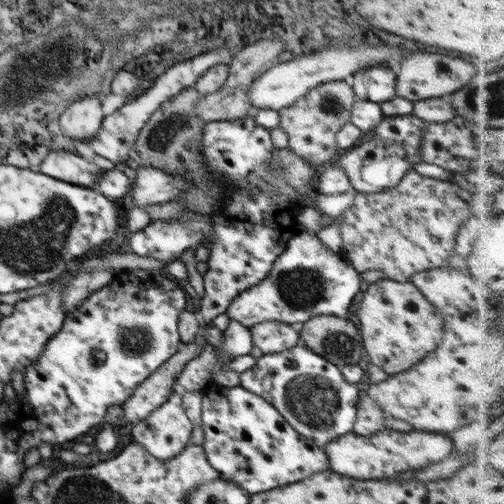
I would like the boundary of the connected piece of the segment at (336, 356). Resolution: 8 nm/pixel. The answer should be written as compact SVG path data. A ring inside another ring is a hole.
M313 316L296 326L300 344L337 367L356 365L365 349L360 331L347 317Z

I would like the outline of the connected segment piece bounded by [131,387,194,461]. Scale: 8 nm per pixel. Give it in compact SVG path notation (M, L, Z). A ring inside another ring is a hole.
M182 387L174 388L168 400L156 408L154 412L151 412L144 420L139 420L131 431L133 442L142 445L148 451L148 454L160 461L173 459L180 454L189 444L190 436L192 436L194 427L190 423L188 416L186 416L184 405L182 404L184 392L185 389Z

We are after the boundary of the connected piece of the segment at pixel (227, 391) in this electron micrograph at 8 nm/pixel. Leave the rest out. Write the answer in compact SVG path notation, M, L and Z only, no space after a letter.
M212 384L202 392L203 449L219 478L244 488L251 495L289 485L330 469L326 450L288 424L261 396L242 385Z

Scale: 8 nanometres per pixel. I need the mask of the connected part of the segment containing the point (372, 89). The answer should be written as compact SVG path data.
M384 66L364 68L356 72L351 77L350 84L358 99L380 103L388 102L396 96L394 88L396 76L390 68L384 68Z

